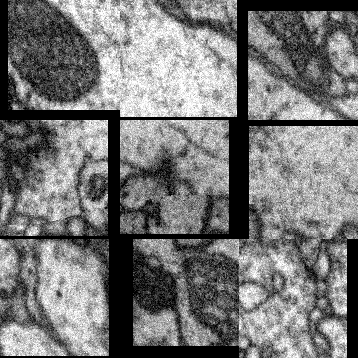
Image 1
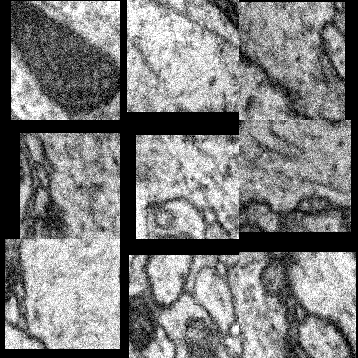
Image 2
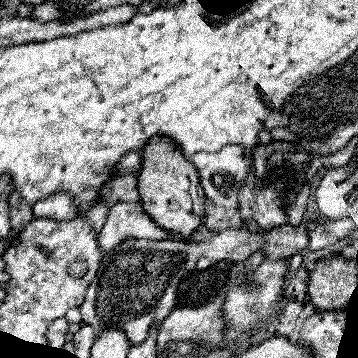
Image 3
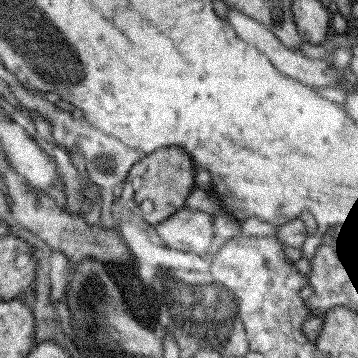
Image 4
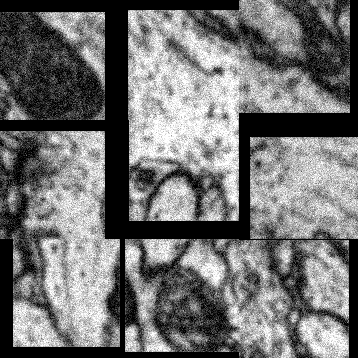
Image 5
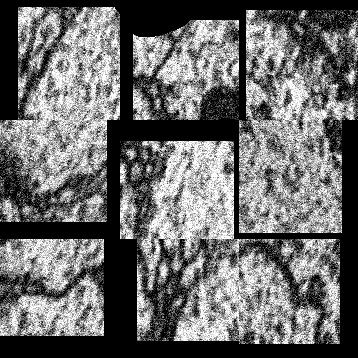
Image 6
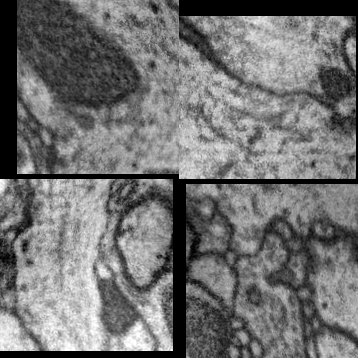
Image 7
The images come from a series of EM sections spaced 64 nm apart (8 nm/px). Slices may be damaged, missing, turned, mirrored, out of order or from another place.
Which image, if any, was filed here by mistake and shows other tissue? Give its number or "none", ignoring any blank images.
6

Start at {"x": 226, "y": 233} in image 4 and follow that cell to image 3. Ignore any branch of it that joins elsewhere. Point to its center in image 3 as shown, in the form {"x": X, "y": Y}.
{"x": 97, "y": 214}

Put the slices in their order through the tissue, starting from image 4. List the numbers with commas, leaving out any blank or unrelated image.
4, 3, 1, 5, 7, 2

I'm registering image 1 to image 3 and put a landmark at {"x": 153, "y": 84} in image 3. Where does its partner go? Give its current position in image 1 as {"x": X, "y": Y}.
{"x": 191, "y": 100}

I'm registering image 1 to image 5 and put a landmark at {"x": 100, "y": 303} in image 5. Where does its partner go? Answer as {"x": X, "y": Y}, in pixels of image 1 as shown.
{"x": 104, "y": 312}

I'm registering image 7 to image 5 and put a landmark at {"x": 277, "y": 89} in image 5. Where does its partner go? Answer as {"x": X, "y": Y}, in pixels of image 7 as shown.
{"x": 284, "y": 112}

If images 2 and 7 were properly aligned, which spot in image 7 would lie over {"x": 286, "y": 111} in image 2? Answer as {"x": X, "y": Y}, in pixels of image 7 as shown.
{"x": 305, "y": 124}

